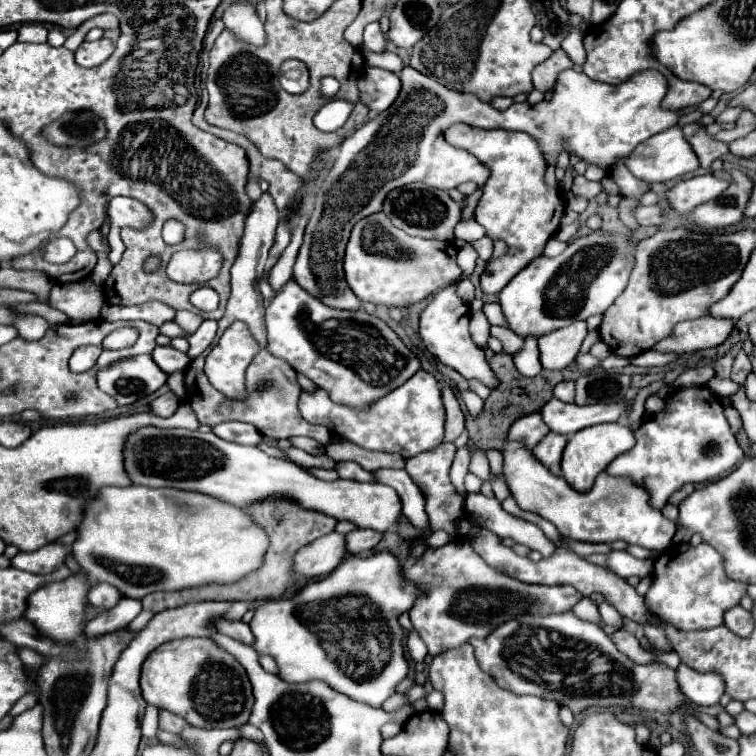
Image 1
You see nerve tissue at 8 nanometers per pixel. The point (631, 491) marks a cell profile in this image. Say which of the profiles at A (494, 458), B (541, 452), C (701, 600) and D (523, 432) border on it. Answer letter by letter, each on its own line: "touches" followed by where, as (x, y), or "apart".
A: touches (503, 466)
B: touches (544, 465)
C: touches (665, 549)
D: touches (521, 443)

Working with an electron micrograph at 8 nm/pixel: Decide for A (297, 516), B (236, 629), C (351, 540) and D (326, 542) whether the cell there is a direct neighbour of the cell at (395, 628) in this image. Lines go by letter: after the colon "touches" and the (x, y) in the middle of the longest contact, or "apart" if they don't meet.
A: touches (273, 598)
B: touches (252, 634)
C: touches (360, 553)
D: touches (329, 572)

